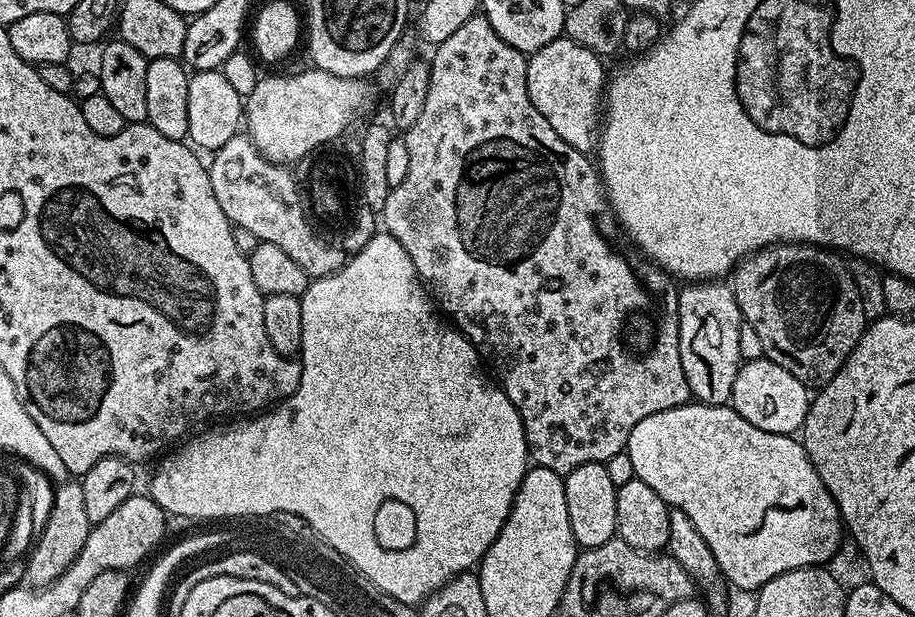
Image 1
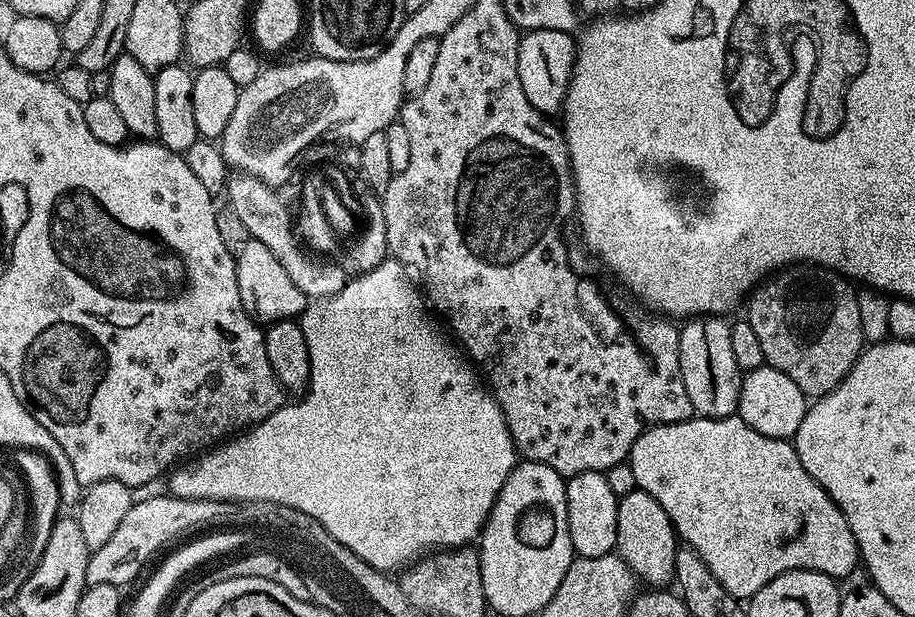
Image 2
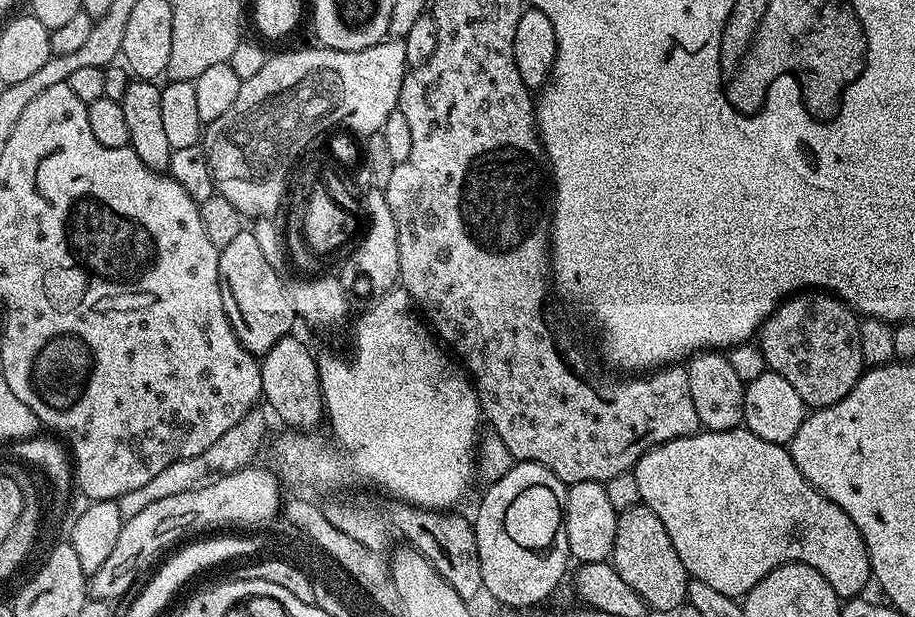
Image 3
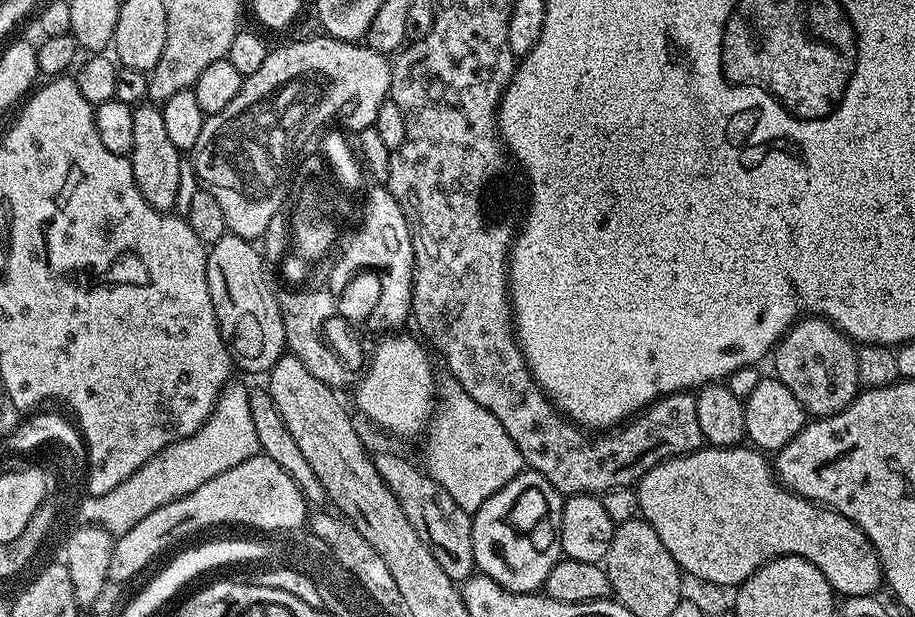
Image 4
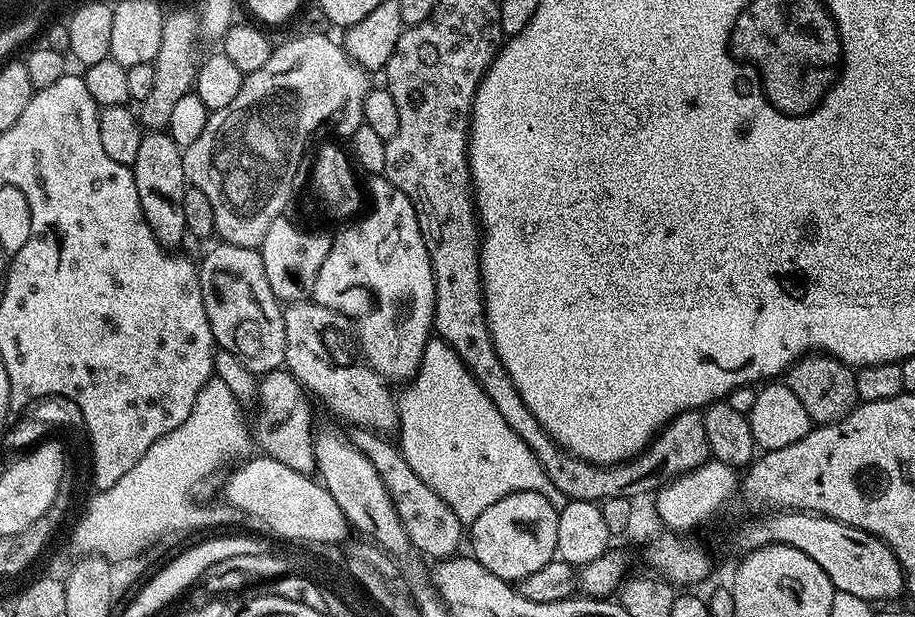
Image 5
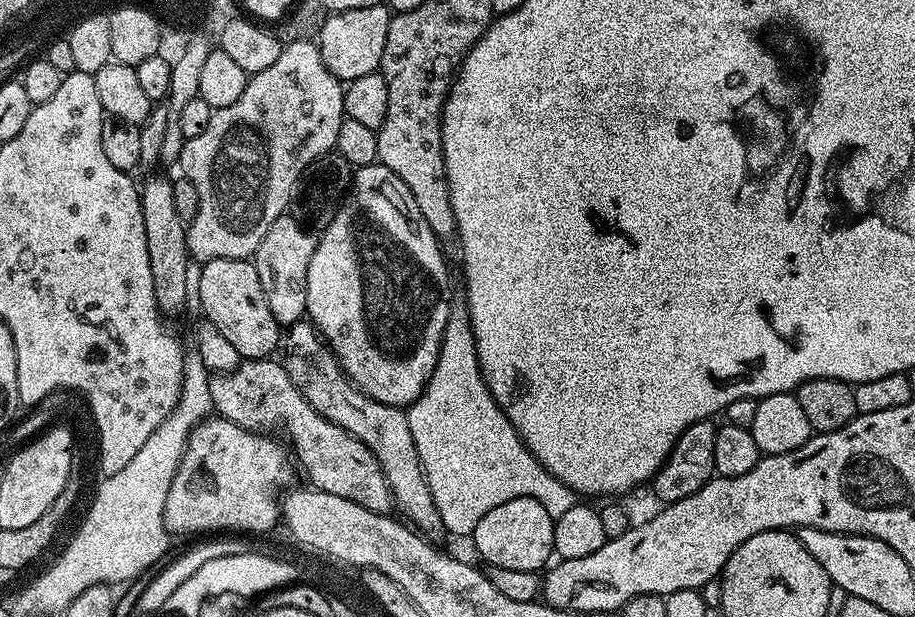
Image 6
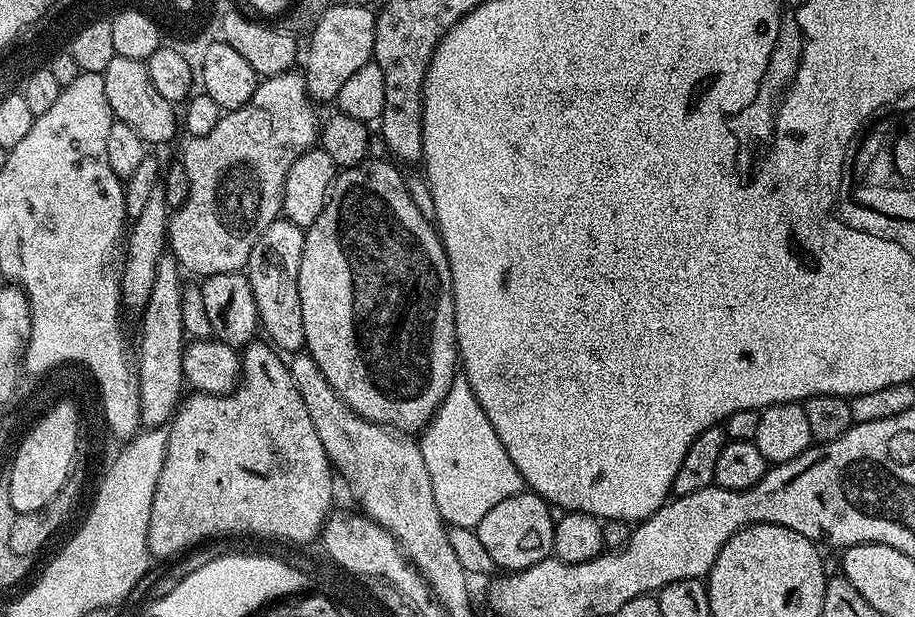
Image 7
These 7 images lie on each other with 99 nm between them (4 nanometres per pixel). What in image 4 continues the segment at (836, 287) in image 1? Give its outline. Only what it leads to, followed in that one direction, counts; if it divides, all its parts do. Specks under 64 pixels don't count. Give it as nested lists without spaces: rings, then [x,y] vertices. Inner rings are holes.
[[[809,314],[797,320],[776,343],[770,356],[771,360],[773,366],[776,367],[775,379],[780,380],[782,386],[786,386],[786,390],[790,390],[790,394],[794,394],[794,398],[798,398],[798,402],[804,407],[804,411],[809,417],[823,418],[838,414],[842,410],[846,410],[846,406],[853,404],[862,391],[858,378],[857,345],[849,340],[848,335],[842,329],[837,328],[822,316]]]

